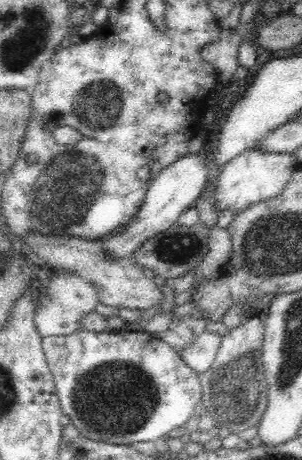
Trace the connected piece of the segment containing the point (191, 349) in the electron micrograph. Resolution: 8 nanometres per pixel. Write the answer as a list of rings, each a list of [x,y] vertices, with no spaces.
[[[206,330],[196,336],[194,342],[190,342],[186,348],[178,350],[180,358],[184,360],[188,367],[201,375],[214,362],[221,338],[220,335]]]

